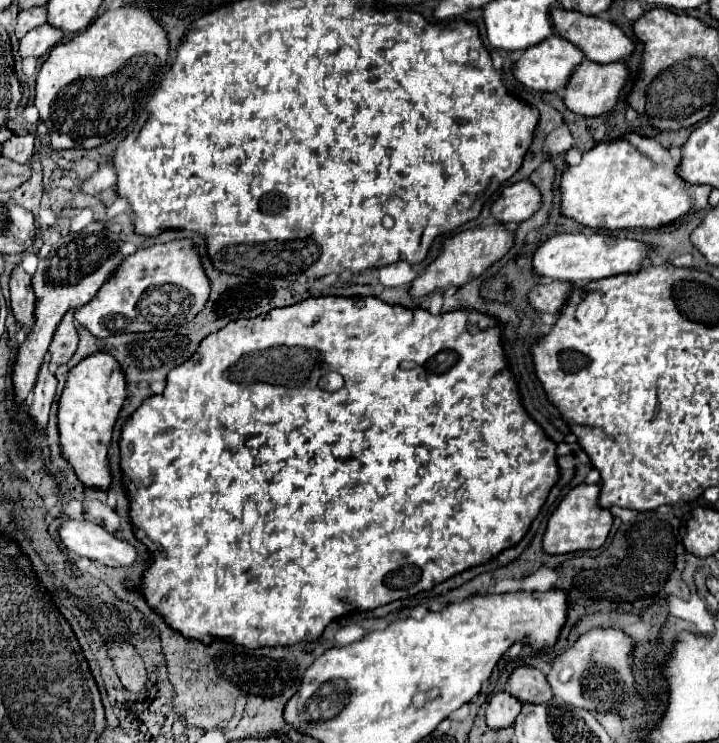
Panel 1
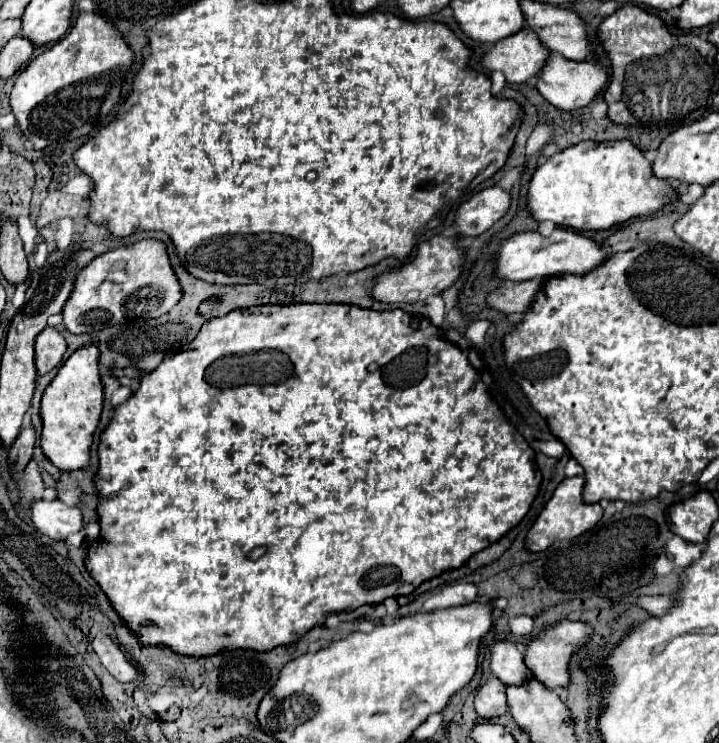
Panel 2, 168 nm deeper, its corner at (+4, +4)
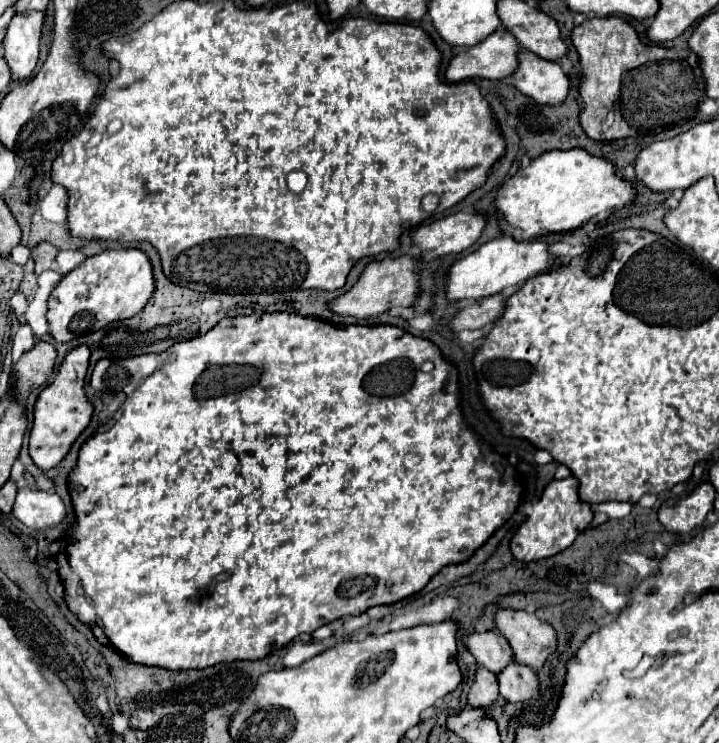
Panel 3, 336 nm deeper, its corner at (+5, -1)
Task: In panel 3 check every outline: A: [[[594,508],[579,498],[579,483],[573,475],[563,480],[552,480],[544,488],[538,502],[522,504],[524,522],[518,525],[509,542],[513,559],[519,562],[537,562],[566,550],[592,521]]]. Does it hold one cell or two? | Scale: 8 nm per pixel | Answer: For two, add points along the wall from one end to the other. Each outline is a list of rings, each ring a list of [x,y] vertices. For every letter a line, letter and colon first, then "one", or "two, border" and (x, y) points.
A: one

